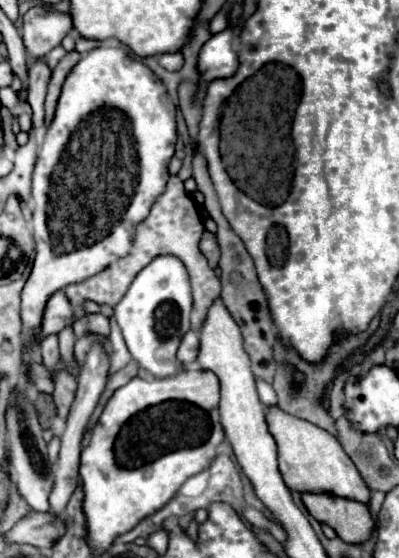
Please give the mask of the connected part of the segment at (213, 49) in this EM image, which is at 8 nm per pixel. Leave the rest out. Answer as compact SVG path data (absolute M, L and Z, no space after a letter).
M232 30L214 34L200 50L198 70L204 80L230 78L238 70L238 56L232 50Z

